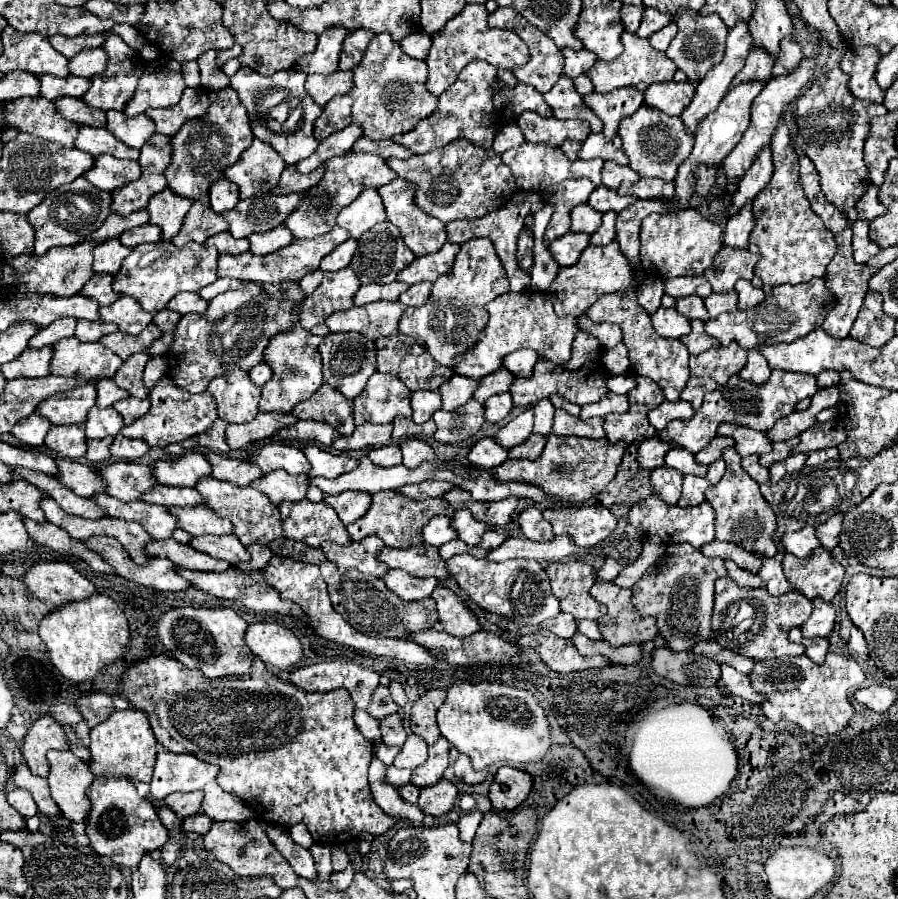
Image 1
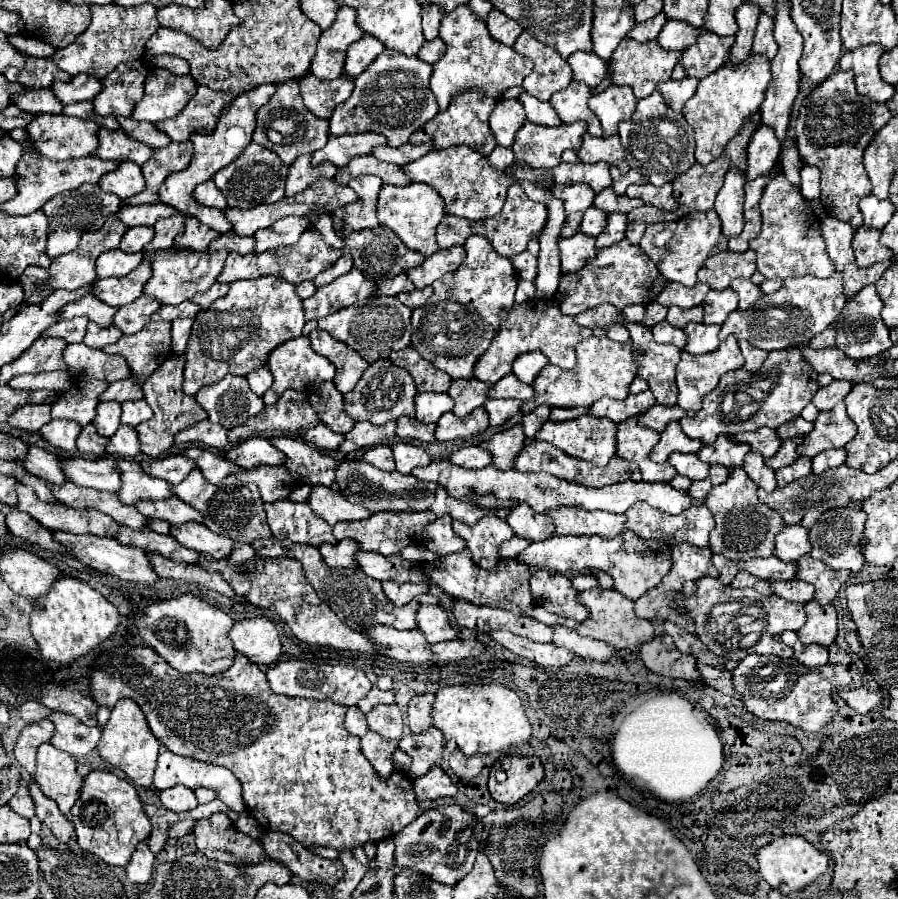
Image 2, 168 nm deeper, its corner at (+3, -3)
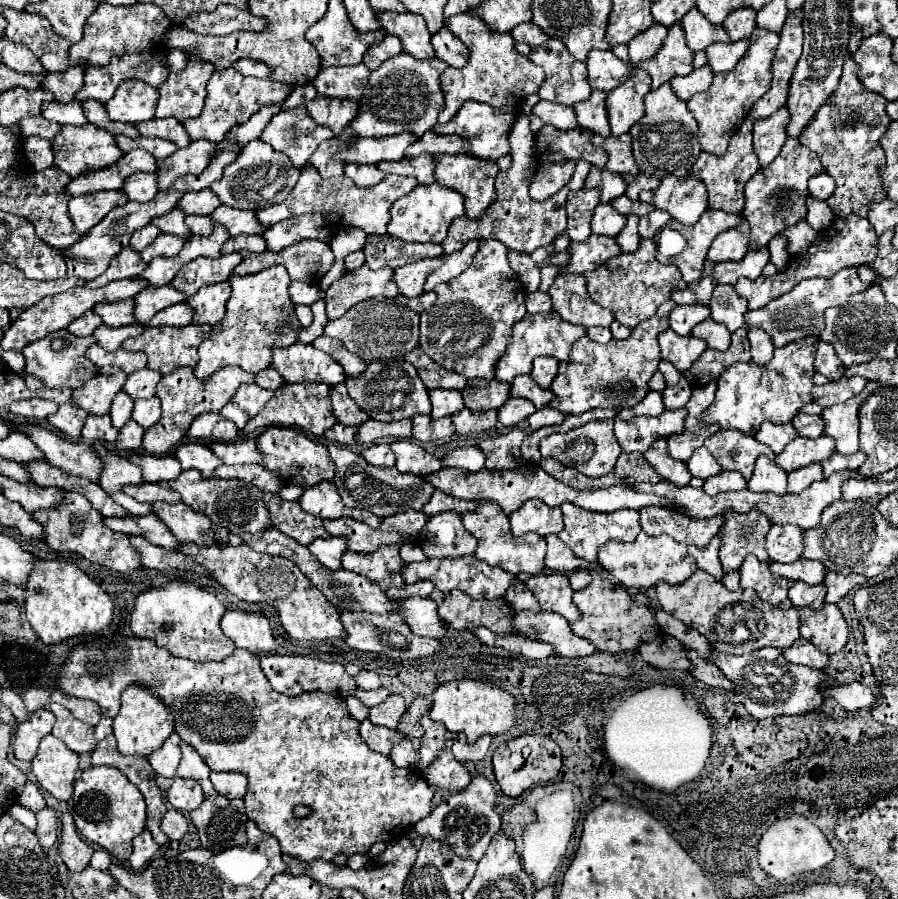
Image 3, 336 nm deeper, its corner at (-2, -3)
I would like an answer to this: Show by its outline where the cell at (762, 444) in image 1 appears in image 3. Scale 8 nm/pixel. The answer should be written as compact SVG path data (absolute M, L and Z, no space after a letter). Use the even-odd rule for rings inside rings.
M764 422L764 426L760 428L760 432L756 434L758 442L768 444L772 448L772 452L780 454L788 442L792 442L794 438L798 438L796 428L792 426L792 422L786 424L772 424L772 422Z

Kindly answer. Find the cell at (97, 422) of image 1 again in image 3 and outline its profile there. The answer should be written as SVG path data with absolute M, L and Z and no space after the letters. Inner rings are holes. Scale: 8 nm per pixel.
M126 392L116 394L116 398L114 398L114 402L112 402L112 408L110 408L112 424L114 424L116 428L122 428L122 426L130 420L132 410L134 410L134 400L132 400Z

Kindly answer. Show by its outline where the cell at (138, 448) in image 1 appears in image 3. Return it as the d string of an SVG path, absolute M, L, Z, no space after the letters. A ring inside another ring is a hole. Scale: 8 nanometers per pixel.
M130 420L124 428L120 428L118 438L116 438L116 448L128 450L128 452L140 452L142 436L144 436L144 428L136 424L134 420Z

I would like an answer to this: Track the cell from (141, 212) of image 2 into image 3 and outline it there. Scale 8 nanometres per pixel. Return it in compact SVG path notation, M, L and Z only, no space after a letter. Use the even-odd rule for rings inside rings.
M176 208L170 210L168 214L160 216L160 218L154 218L152 224L158 226L164 234L174 234L174 236L184 238L184 240L190 236L188 226L184 224L184 214L180 214L180 210L176 210Z

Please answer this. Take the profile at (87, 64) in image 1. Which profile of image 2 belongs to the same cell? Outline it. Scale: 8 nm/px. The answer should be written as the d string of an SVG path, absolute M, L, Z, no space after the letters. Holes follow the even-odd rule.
M93 4L89 8L91 8L89 28L67 48L58 49L51 58L61 70L69 72L71 76L89 74L101 80L117 64L141 58L143 46L155 34L155 30L159 28L159 22L155 18L155 6L151 4L141 4L133 8L121 8L115 4L107 4L107 6Z

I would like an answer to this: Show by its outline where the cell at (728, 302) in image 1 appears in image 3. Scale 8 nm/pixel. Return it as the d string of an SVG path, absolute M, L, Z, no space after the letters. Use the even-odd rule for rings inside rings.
M718 284L710 302L710 310L712 310L712 318L716 322L722 322L728 326L730 332L738 330L738 328L746 328L746 318L744 314L748 312L748 300L738 296L734 286L728 284Z

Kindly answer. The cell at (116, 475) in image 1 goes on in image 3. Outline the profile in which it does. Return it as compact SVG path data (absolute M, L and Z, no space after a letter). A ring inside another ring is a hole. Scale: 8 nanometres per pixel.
M10 424L10 426L24 432L42 450L42 454L52 466L62 468L72 476L88 478L92 482L100 478L102 462L90 444L86 442L76 444L70 440L64 440L56 432L50 432L36 424Z

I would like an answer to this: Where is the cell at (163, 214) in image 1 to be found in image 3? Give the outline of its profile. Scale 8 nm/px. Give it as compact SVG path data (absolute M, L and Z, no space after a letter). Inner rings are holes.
M162 234L160 238L156 238L156 242L152 242L152 246L146 246L140 256L148 264L156 256L178 256L182 246L184 242L180 242L180 238L172 238L172 234Z

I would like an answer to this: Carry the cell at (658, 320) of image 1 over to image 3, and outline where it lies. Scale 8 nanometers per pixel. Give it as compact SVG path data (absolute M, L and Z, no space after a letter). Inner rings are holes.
M666 330L660 334L662 358L674 364L680 372L686 372L706 348L708 344L694 336L678 336L674 330Z

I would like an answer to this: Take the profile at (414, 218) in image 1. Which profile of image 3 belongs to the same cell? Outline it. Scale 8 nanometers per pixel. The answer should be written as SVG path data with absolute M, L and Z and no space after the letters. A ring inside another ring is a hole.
M440 184L418 186L416 190L412 190L412 194L408 194L406 198L400 198L400 202L392 206L392 220L388 224L388 234L400 240L408 240L408 242L442 244L452 220L464 214L466 214L464 196L460 196L456 190L444 188Z

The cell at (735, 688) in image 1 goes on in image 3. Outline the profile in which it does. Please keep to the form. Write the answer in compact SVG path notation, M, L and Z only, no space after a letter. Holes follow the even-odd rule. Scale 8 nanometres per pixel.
M688 650L688 658L692 662L692 676L700 682L704 682L706 686L716 686L716 688L724 688L724 690L734 690L732 682L720 672L720 668L716 668L712 662L700 658L696 654L696 650Z

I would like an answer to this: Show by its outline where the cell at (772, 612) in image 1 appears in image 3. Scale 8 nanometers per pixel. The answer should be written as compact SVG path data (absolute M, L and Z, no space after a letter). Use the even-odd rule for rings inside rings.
M696 570L682 584L658 582L656 596L664 612L672 614L686 626L698 630L702 636L706 636L712 648L724 654L746 654L764 646L788 648L800 638L798 608L774 610L766 602L760 602L754 590L740 588L736 592L730 592L722 582L714 580L704 570Z

